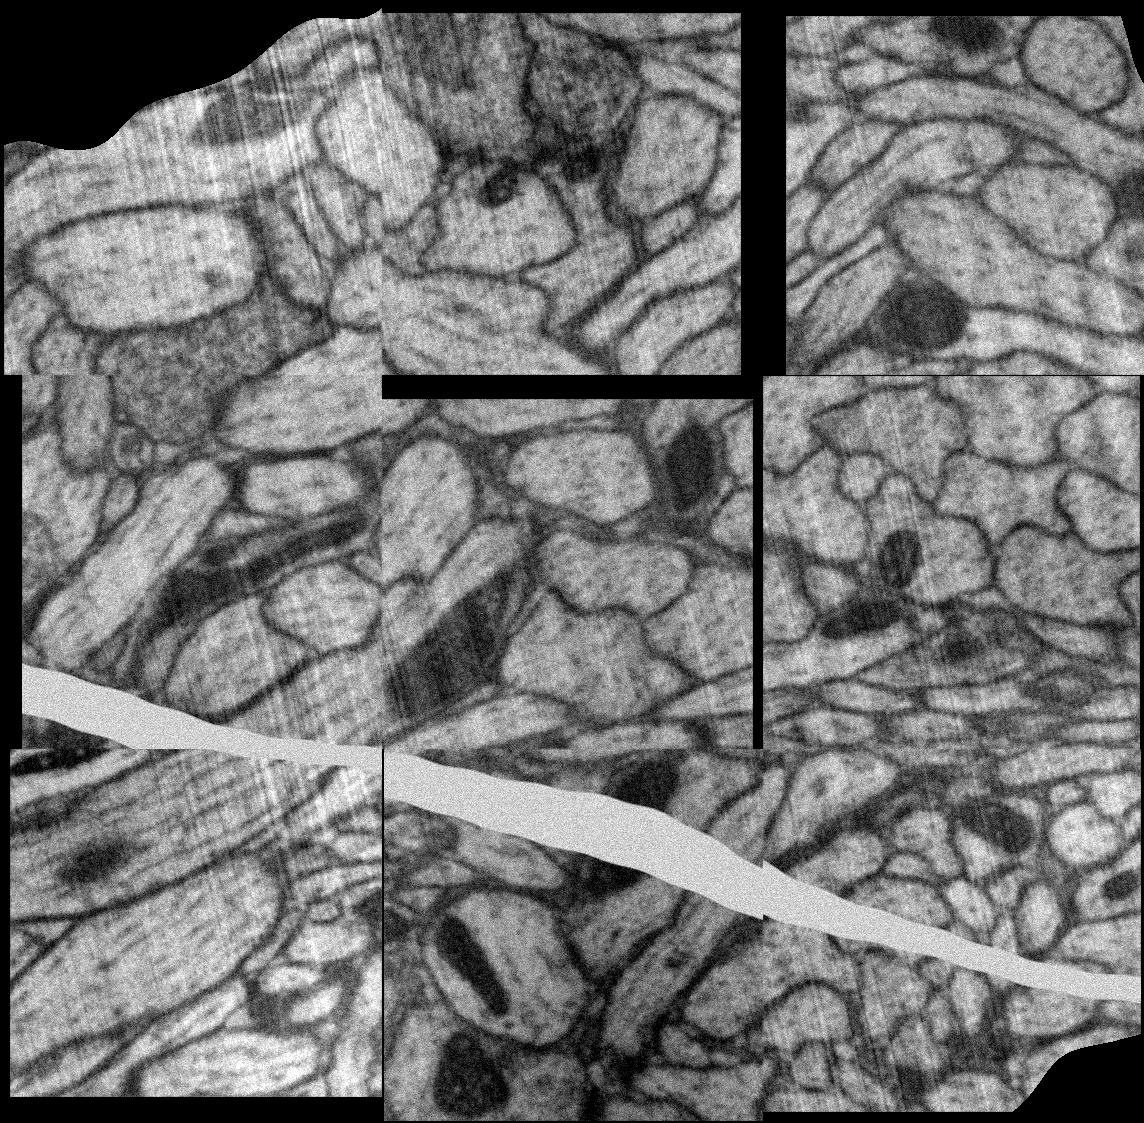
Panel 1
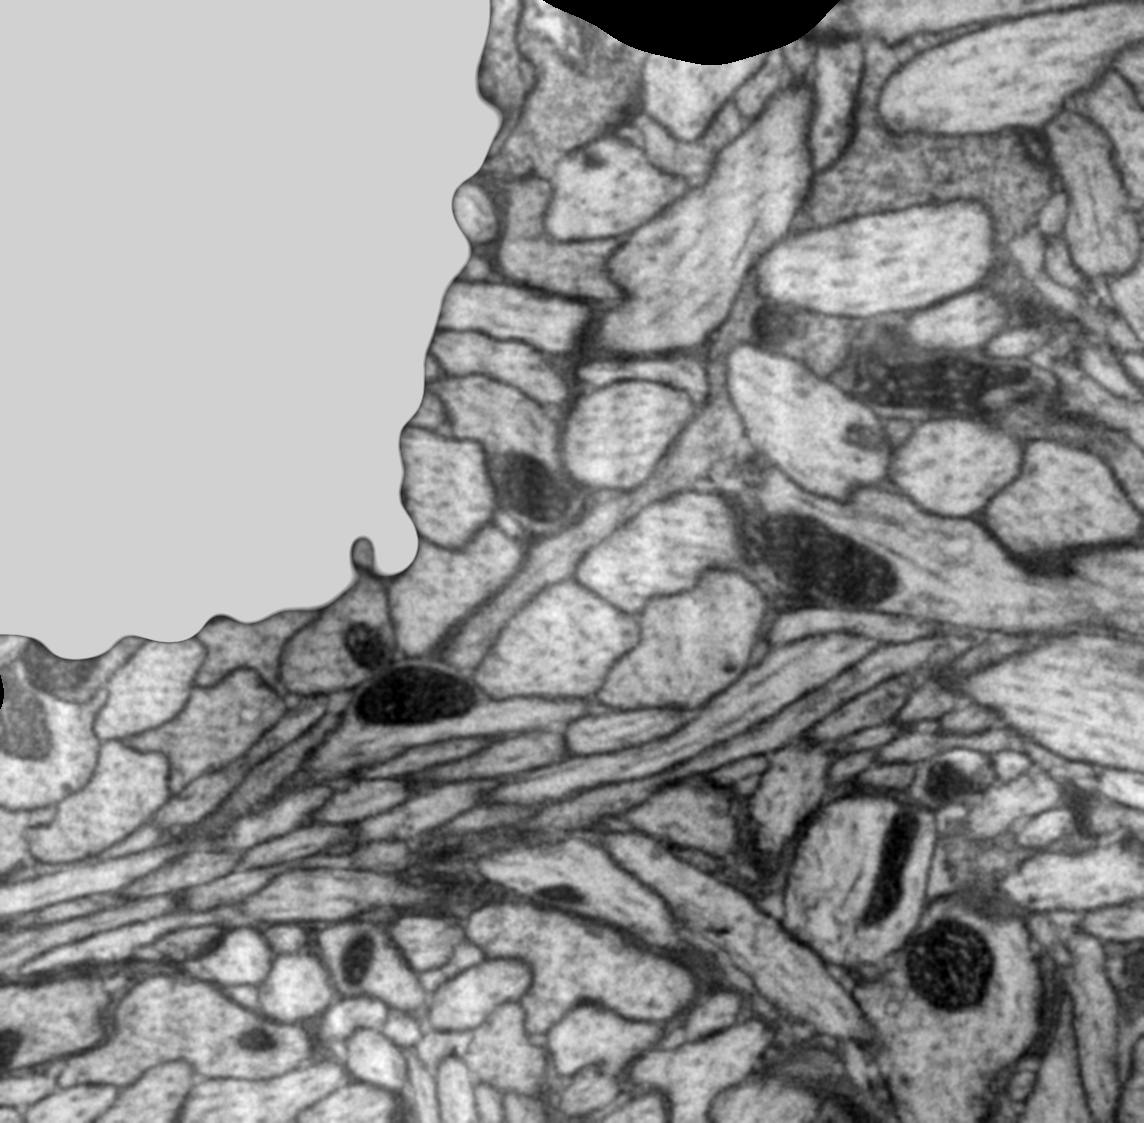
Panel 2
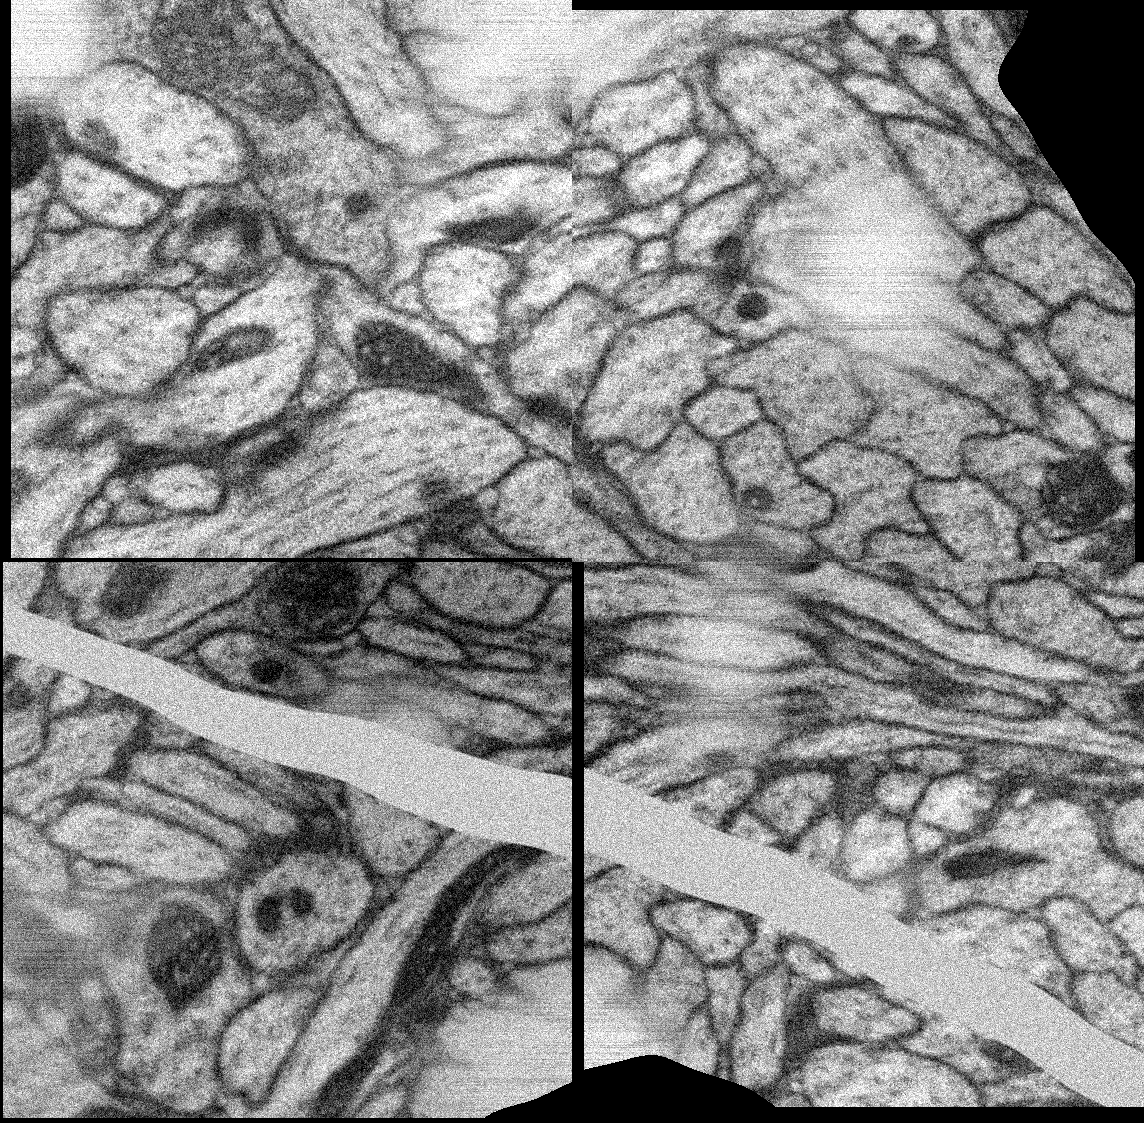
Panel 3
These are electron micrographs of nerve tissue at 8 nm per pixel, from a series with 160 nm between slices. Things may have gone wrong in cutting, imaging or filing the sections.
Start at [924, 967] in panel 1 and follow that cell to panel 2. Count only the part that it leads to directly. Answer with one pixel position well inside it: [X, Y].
[433, 1047]

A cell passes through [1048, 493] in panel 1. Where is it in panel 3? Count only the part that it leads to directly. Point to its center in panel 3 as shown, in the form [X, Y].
[872, 488]

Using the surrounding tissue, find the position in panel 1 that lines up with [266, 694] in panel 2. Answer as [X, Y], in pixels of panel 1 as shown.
[1004, 567]

